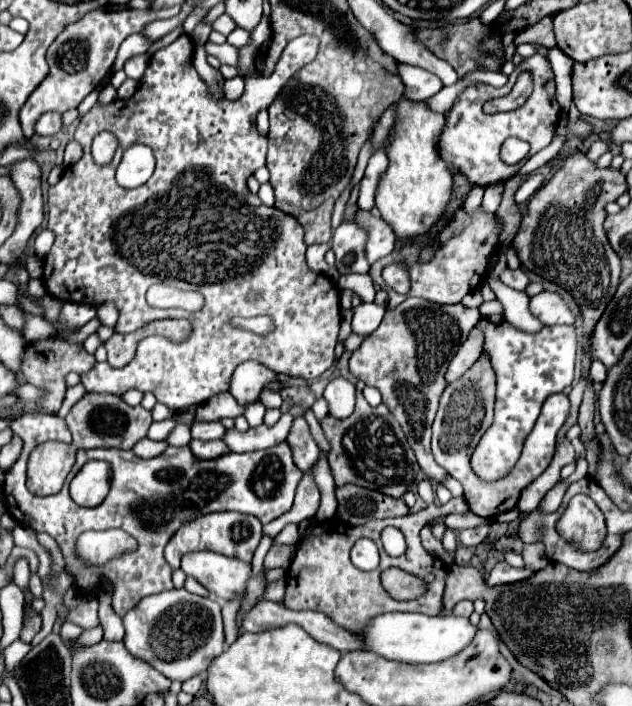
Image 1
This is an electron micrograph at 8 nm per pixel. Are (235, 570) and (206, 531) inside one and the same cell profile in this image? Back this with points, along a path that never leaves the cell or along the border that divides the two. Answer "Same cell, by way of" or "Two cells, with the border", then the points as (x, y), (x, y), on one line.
Two cells, with the border (181, 568), (181, 557), (184, 554), (197, 551), (217, 552), (218, 554), (228, 556), (228, 558), (237, 558), (242, 562), (251, 563)

